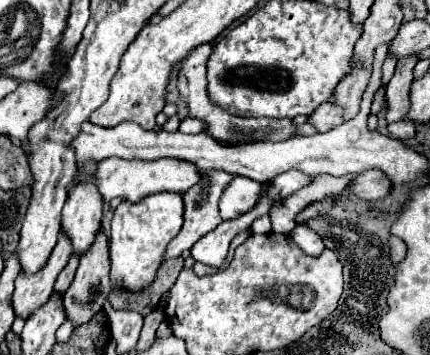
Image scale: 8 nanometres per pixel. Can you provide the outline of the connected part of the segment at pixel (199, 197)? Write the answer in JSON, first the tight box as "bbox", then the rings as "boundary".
{"bbox":[164,169,234,261],"boundary":[[[210,169],[204,171],[204,175],[212,175],[212,179],[208,179],[208,183],[200,183],[200,187],[196,189],[192,187],[192,191],[184,195],[184,225],[180,233],[168,243],[164,261],[182,255],[200,237],[204,237],[208,231],[222,223],[218,213],[218,199],[220,191],[224,191],[234,175],[222,169]]]}

